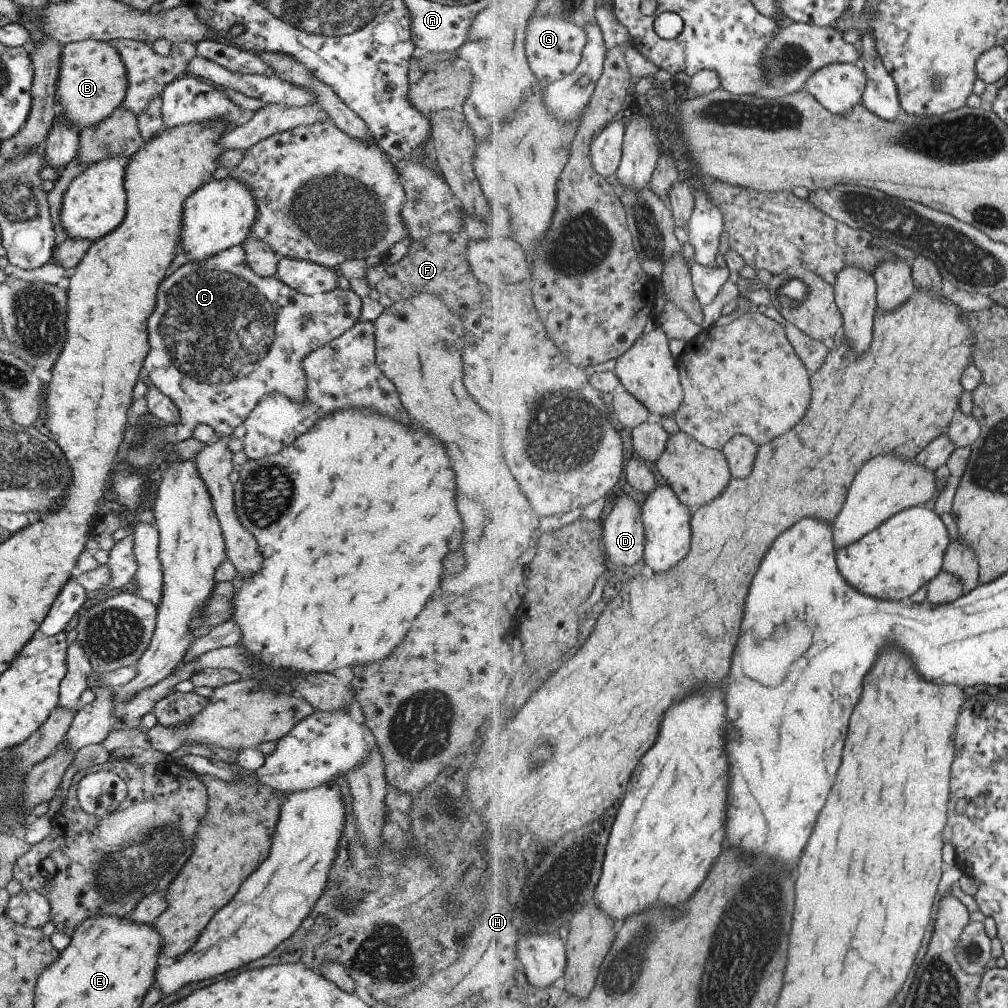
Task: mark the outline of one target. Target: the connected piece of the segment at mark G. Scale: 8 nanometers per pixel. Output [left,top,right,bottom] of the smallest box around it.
[526,16,586,84]

